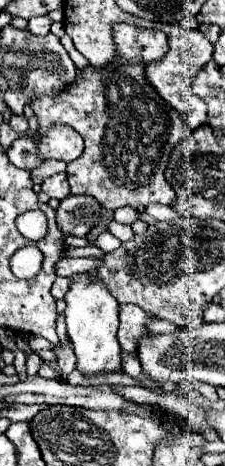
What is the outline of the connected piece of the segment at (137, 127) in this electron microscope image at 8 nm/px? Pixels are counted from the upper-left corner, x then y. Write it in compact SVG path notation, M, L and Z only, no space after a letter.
M115 23L113 43L117 47L119 59L111 61L107 67L101 69L79 69L79 79L75 79L75 83L67 85L63 91L55 91L55 95L41 95L39 99L35 99L35 103L31 103L31 109L39 117L41 125L39 137L47 131L49 125L55 125L59 121L71 125L83 137L83 155L67 165L67 181L71 187L71 195L91 195L101 203L103 209L119 209L127 205L137 209L147 207L151 203L171 205L175 201L175 191L165 179L165 169L169 163L169 153L177 143L181 143L181 139L185 139L189 129L183 123L179 111L175 111L169 103L163 103L163 99L159 99L159 93L151 87L151 83L147 83L145 77L145 65L163 59L163 55L169 51L167 35L155 29L143 29L129 23Z

